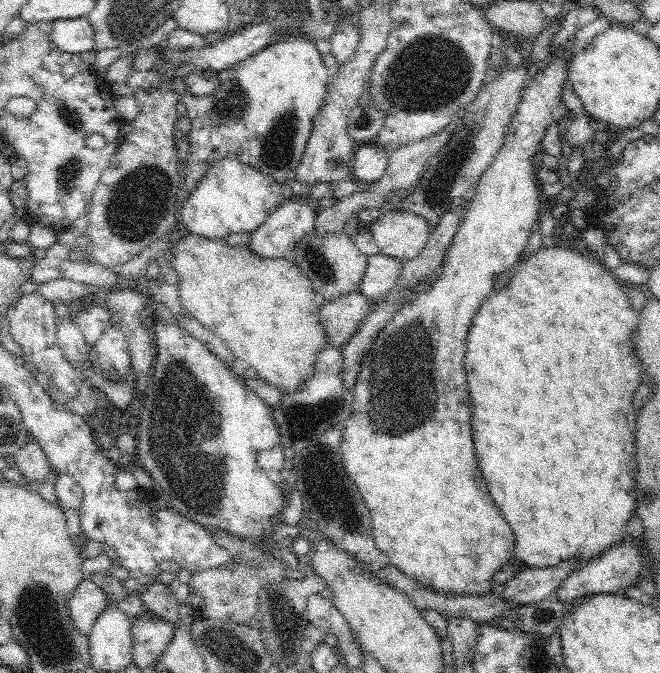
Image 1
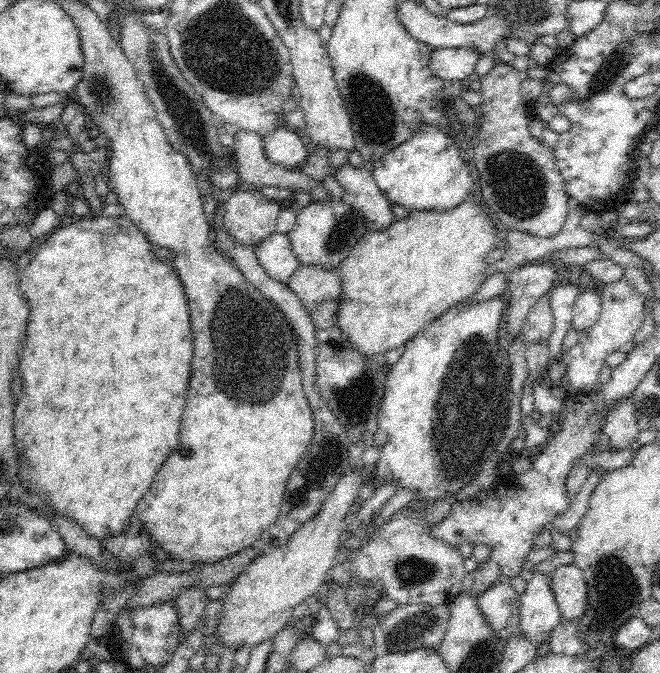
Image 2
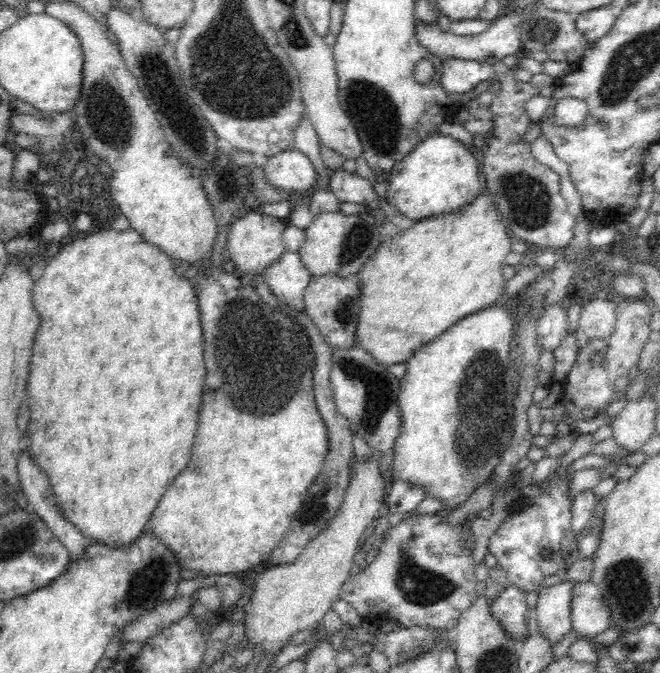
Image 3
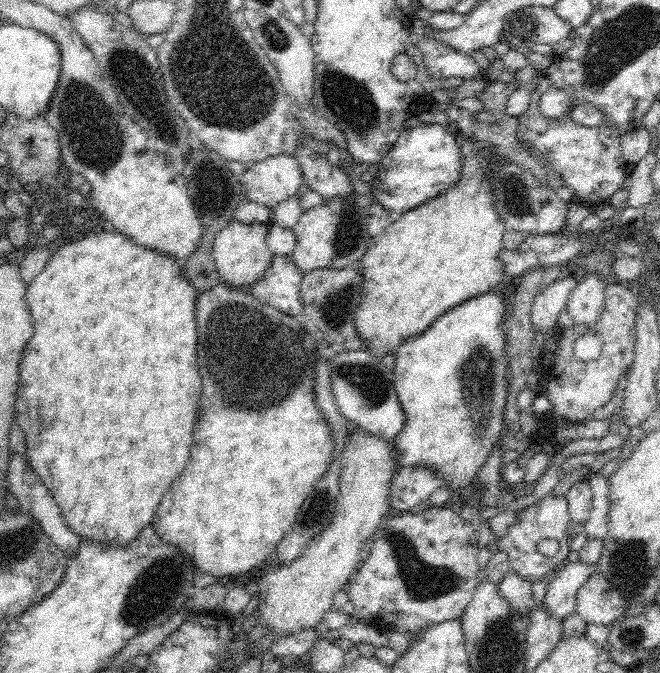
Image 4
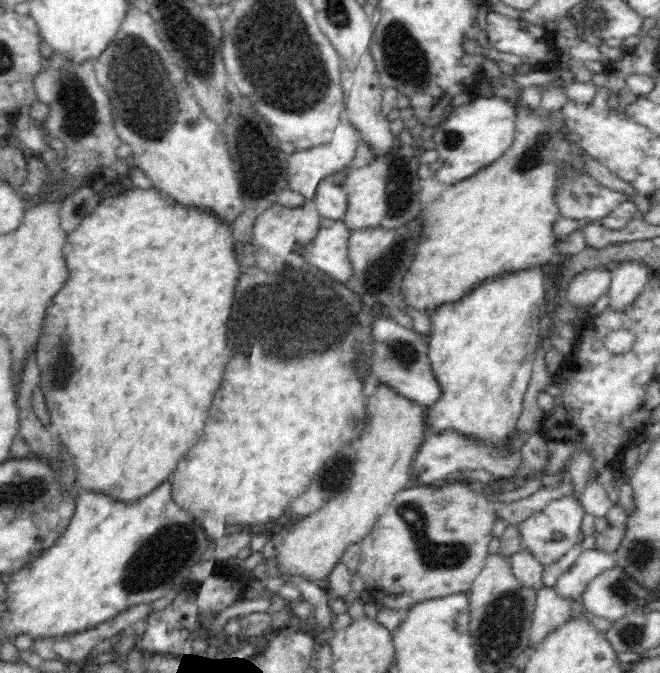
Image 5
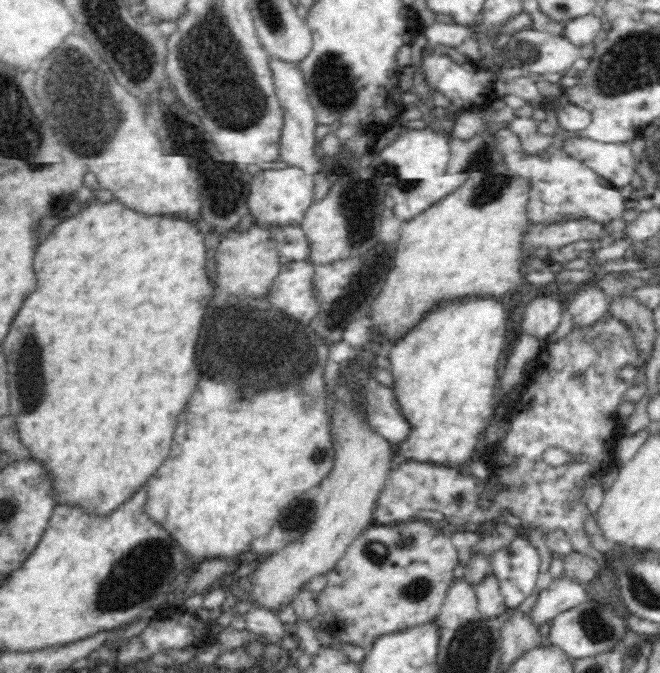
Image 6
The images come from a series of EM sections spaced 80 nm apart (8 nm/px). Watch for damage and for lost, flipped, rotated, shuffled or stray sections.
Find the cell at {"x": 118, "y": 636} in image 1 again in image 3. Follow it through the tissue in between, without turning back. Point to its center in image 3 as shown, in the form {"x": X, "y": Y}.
{"x": 553, "y": 617}

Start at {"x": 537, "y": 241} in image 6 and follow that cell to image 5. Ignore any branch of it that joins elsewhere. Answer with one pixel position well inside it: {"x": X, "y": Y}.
{"x": 579, "y": 196}

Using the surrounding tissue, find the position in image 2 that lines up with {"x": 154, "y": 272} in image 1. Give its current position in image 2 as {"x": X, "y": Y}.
{"x": 498, "y": 255}

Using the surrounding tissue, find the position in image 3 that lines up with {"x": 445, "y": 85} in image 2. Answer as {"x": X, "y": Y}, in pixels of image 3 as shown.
{"x": 451, "y": 103}

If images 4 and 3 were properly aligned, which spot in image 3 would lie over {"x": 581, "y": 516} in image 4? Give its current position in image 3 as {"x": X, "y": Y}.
{"x": 582, "y": 525}

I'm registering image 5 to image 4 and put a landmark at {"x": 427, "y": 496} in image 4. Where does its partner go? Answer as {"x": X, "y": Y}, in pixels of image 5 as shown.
{"x": 444, "y": 473}

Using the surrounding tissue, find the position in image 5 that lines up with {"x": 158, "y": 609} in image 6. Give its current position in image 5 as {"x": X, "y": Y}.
{"x": 187, "y": 588}

